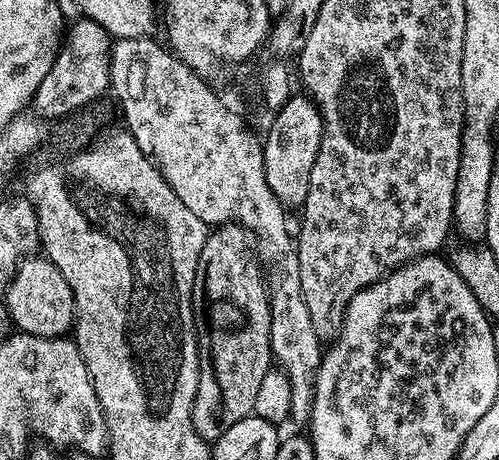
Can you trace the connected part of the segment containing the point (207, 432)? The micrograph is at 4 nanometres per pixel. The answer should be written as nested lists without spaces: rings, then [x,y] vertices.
[[[236,222],[216,225],[206,235],[203,250],[199,254],[199,266],[195,266],[193,321],[199,354],[199,386],[195,390],[193,425],[203,439],[212,442],[230,426],[235,426],[235,422],[254,415],[253,407],[255,397],[259,394],[259,385],[274,363],[273,348],[269,344],[271,306],[265,277],[251,251],[250,233]]]

